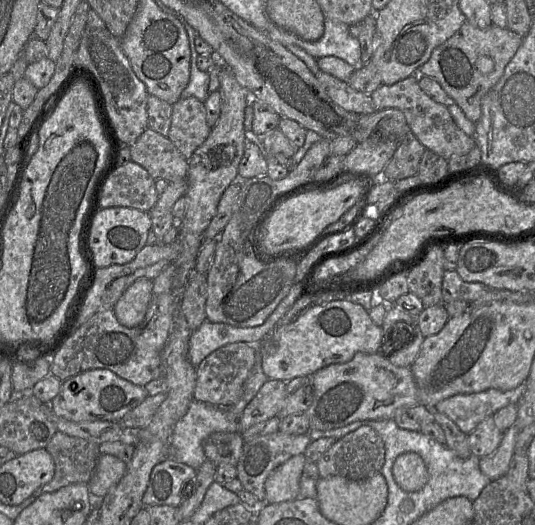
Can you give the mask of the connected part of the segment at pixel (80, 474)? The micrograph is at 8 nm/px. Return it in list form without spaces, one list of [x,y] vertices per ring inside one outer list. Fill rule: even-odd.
[[[61,431],[54,434],[45,449],[54,461],[54,476],[50,482],[33,492],[30,505],[45,493],[55,492],[70,484],[88,484],[101,455],[97,443]]]

